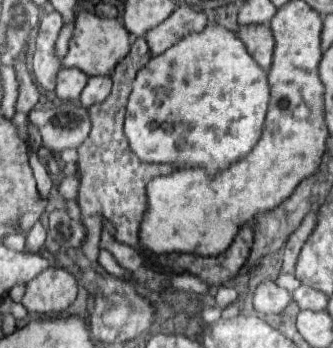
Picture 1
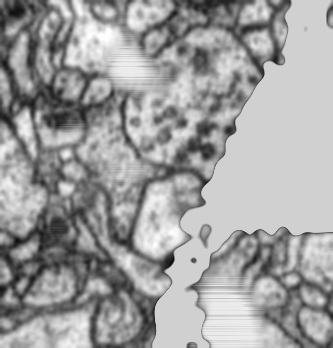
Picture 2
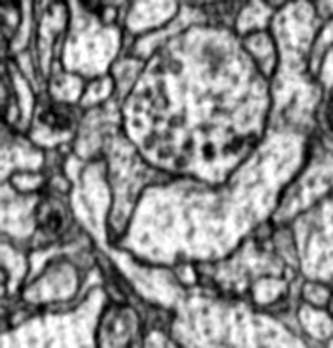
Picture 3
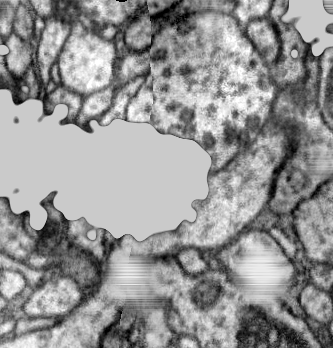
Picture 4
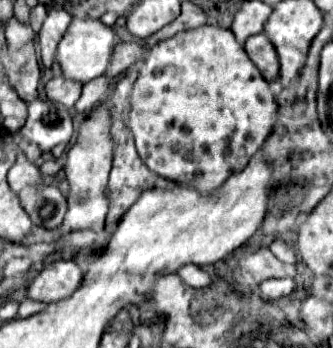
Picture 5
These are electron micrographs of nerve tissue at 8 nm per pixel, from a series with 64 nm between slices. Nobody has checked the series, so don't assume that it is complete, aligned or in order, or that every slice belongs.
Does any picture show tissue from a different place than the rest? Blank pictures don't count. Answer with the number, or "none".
none

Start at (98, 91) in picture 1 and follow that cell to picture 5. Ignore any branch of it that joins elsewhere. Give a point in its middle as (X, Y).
(92, 91)

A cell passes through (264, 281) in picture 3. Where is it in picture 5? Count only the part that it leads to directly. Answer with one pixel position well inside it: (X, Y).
(273, 288)

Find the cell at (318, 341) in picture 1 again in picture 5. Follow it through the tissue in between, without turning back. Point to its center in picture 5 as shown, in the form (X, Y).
(321, 317)

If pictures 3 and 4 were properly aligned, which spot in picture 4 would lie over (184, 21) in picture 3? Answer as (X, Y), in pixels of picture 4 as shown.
(185, 6)

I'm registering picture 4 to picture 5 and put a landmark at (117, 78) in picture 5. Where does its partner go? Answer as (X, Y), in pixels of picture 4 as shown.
(116, 93)

